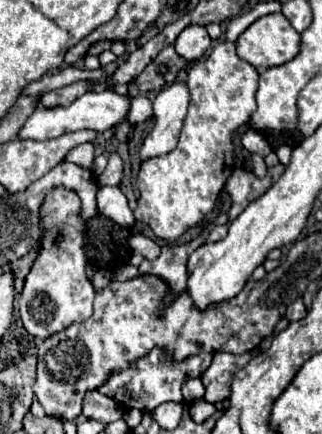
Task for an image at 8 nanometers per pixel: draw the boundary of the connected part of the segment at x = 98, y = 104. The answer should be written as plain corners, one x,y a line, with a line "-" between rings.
105,89
103,93
89,91
89,93
81,95
79,99
75,99
67,107
43,107
43,103
37,101
33,113
29,115
29,119
25,121
25,125
17,133
17,139
45,141
45,139
61,137
65,133
79,131
79,129
93,129
93,131
103,133
103,131
111,129
113,125
117,125
121,119
125,119
127,113
129,113
129,97
121,97
121,95
113,93
111,89

